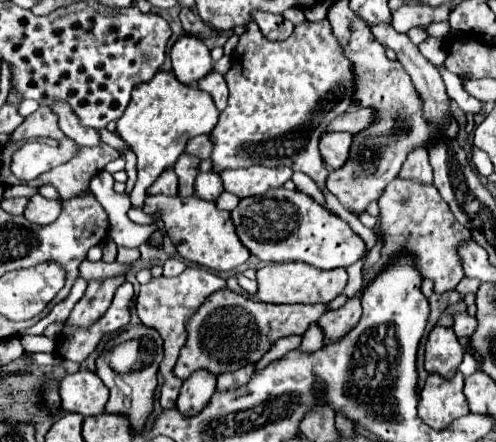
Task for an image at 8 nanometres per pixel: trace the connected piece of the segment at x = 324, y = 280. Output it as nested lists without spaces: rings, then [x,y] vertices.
[[[286,262],[286,264],[268,264],[258,270],[256,276],[258,282],[258,292],[256,296],[262,302],[278,302],[278,304],[326,304],[334,298],[338,298],[346,284],[348,284],[348,274],[344,268],[334,268],[334,270],[318,270],[308,264],[298,264],[298,262]]]

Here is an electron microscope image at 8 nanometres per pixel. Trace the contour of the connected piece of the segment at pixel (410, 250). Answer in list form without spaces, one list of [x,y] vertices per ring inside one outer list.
[[[396,178],[386,186],[384,194],[378,200],[380,206],[380,234],[384,240],[384,248],[380,250],[380,260],[362,270],[364,286],[368,286],[398,254],[410,254],[416,262],[422,278],[434,280],[434,292],[450,292],[464,278],[462,258],[458,256],[460,242],[472,240],[470,230],[458,224],[452,210],[446,206],[442,196],[434,186],[422,186],[420,182],[404,182]]]

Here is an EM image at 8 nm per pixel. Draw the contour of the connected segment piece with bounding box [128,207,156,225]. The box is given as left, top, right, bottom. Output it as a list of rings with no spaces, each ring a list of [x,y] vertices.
[[[131,207],[128,211],[128,217],[137,224],[150,224],[152,222],[156,222],[156,220],[148,216],[147,214],[144,214],[143,209],[141,208],[134,208]]]

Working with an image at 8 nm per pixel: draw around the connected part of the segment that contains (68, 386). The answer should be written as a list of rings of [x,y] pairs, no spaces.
[[[78,370],[60,380],[60,400],[62,410],[66,412],[98,416],[104,412],[108,402],[108,390],[94,372]]]

